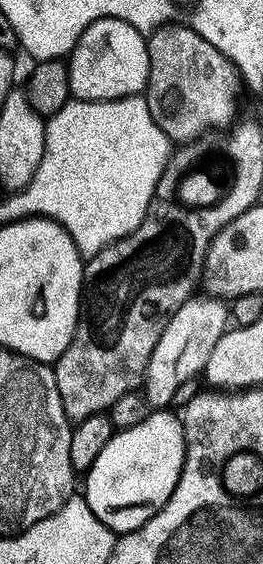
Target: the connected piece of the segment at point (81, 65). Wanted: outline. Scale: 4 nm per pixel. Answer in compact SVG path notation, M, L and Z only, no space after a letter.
M117 18L97 19L85 27L66 62L70 96L81 101L112 101L142 94L150 71L147 40L129 23Z

